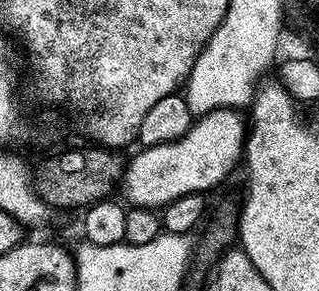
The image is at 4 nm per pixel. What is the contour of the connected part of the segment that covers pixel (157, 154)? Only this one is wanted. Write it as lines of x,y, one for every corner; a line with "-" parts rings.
215,109
200,115
177,141
144,147
126,163
121,192
132,207
164,208
183,195
203,194
221,183
242,159
247,124
236,110

